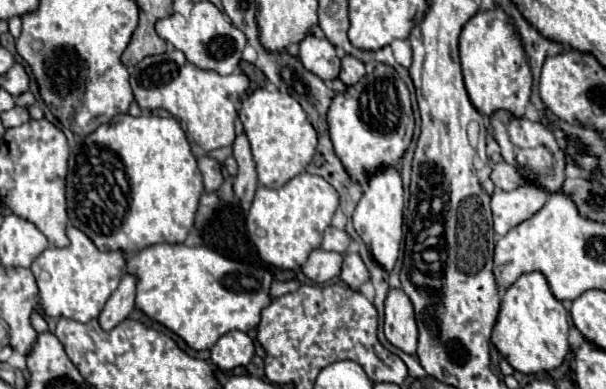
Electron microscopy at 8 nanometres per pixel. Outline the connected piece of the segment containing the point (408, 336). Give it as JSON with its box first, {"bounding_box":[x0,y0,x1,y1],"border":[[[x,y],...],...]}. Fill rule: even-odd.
{"bounding_box":[385,288,417,356],"border":[[[393,288],[385,300],[385,338],[405,354],[415,356],[417,324],[411,300],[403,290]]]}

